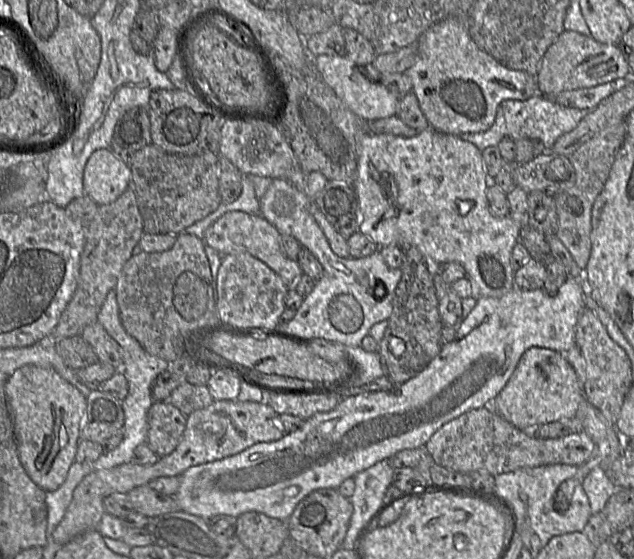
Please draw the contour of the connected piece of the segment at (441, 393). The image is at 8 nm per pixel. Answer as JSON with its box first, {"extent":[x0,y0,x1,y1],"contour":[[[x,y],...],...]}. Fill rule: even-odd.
{"extent":[174,277,584,521],"contour":[[[569,277],[561,285],[555,295],[549,295],[541,288],[526,291],[514,286],[511,291],[501,297],[482,297],[477,300],[475,307],[460,324],[456,331],[454,340],[451,343],[442,346],[439,354],[415,377],[397,385],[391,390],[362,391],[360,393],[342,394],[342,400],[333,410],[313,415],[312,417],[306,419],[299,429],[294,432],[286,433],[277,441],[256,443],[238,454],[188,468],[181,475],[179,489],[174,495],[174,498],[179,505],[179,509],[189,514],[200,516],[204,519],[211,519],[217,515],[230,515],[238,518],[243,513],[254,511],[263,513],[272,518],[287,521],[297,504],[311,492],[326,488],[337,489],[347,478],[354,477],[357,473],[369,468],[383,459],[391,457],[401,450],[424,447],[430,437],[440,427],[452,419],[472,409],[490,406],[493,399],[506,385],[510,376],[517,367],[523,353],[529,348],[541,347],[566,353],[568,350],[576,346],[575,326],[584,307],[583,282]]]}

